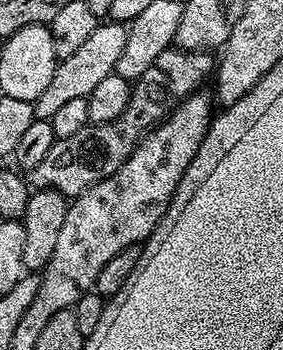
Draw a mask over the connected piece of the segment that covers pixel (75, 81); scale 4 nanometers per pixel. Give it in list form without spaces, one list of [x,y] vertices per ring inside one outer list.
[[[112,20],[102,21],[91,32],[89,37],[72,56],[60,59],[55,68],[55,76],[51,76],[45,91],[33,103],[33,117],[53,119],[56,110],[64,108],[70,100],[88,98],[90,92],[98,86],[104,78],[111,76],[119,64],[119,56],[127,45],[127,29],[122,23]]]

